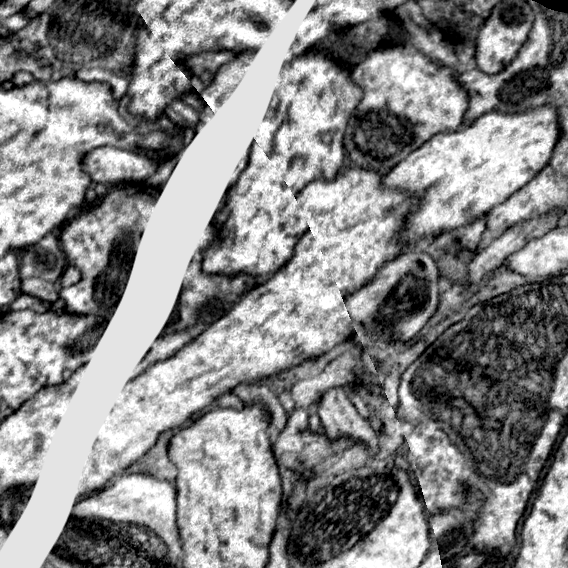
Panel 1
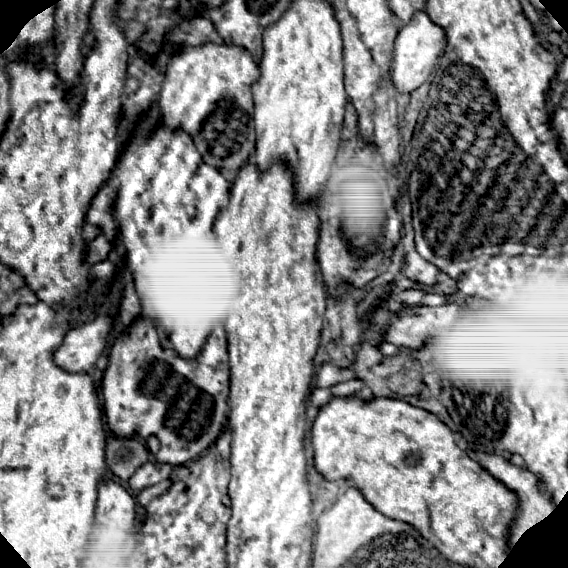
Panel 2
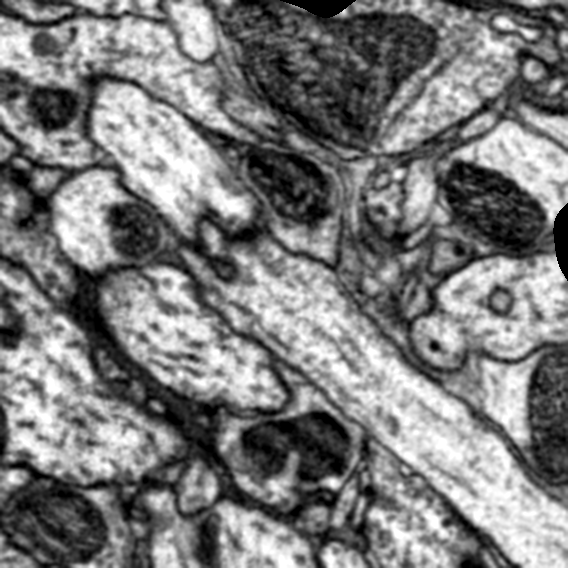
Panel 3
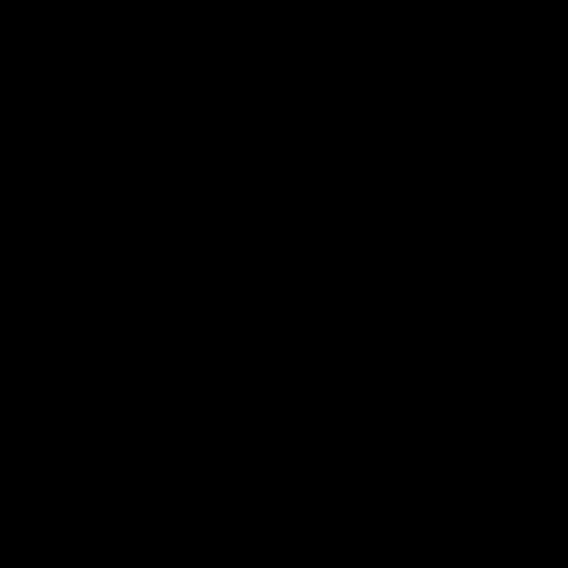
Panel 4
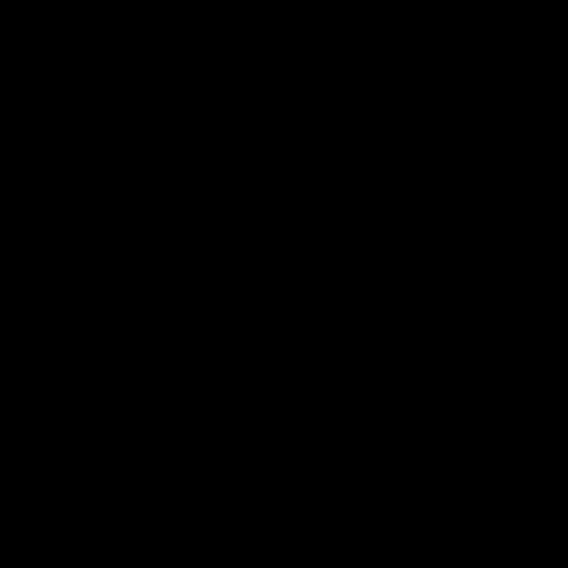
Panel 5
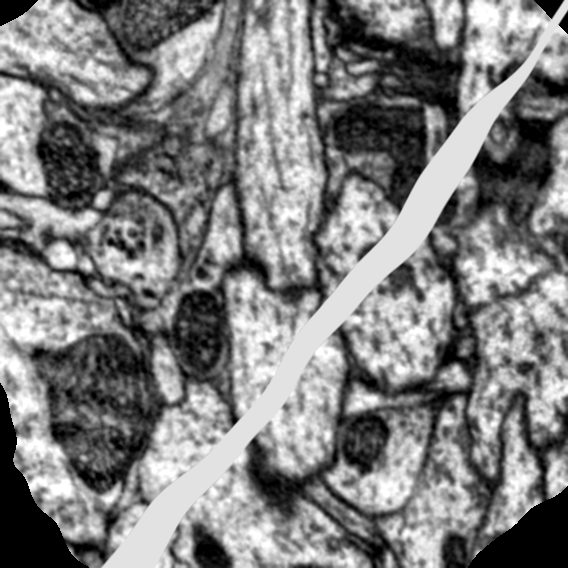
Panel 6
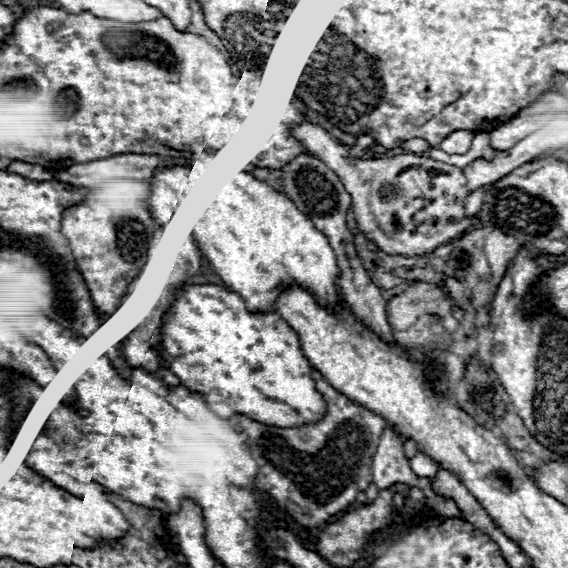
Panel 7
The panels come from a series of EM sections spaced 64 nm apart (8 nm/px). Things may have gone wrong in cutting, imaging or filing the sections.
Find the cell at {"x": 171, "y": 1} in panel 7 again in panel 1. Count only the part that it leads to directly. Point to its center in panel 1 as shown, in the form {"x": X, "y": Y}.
{"x": 559, "y": 249}

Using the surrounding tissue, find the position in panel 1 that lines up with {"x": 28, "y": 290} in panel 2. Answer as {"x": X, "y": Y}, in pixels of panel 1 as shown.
{"x": 119, "y": 85}

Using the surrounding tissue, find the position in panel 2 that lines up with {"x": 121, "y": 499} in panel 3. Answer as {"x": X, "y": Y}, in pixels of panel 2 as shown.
{"x": 15, "y": 302}

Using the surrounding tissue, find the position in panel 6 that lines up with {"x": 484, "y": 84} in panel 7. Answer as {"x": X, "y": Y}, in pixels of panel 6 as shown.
{"x": 3, "y": 279}

